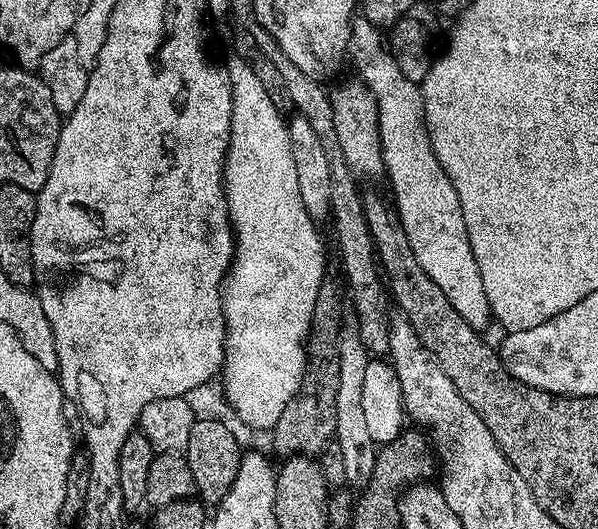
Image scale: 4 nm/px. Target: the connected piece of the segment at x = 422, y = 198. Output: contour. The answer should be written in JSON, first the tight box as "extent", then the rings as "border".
{"extent":[348,20,493,332],"border":[[[356,20],[348,38],[350,62],[356,65],[361,79],[376,98],[380,113],[380,143],[388,181],[396,193],[394,207],[400,216],[401,226],[409,237],[410,246],[418,258],[418,264],[426,270],[426,276],[442,288],[446,300],[470,324],[481,332],[493,325],[490,300],[486,300],[486,288],[482,288],[482,272],[478,272],[478,260],[470,248],[470,236],[466,236],[466,220],[462,220],[462,204],[458,204],[458,192],[450,184],[450,176],[438,164],[424,119],[424,96],[421,87],[402,76],[402,68],[394,60],[391,49],[380,39],[381,31],[367,20]]]}

